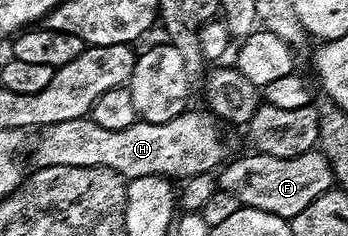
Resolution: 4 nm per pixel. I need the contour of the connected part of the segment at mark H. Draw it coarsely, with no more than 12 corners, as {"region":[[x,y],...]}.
{"region":[[185,111],[121,131],[53,123],[35,165],[186,179],[228,156],[220,122]]}

